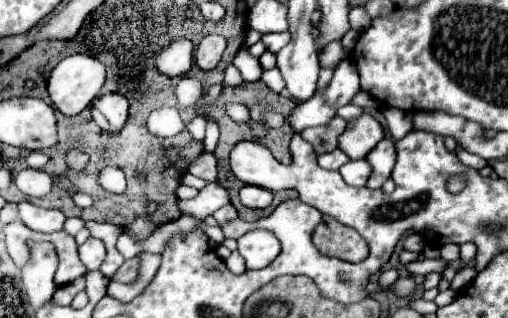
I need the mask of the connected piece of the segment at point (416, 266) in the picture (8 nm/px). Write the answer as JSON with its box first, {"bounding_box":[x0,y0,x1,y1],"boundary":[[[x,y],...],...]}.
{"bounding_box":[406,258,444,276],"boundary":[[[424,258],[424,260],[416,260],[416,262],[406,264],[406,270],[408,270],[410,276],[414,276],[414,274],[422,274],[422,276],[426,276],[426,274],[432,272],[432,270],[442,272],[442,270],[444,270],[444,260],[428,260],[428,258]]]}

